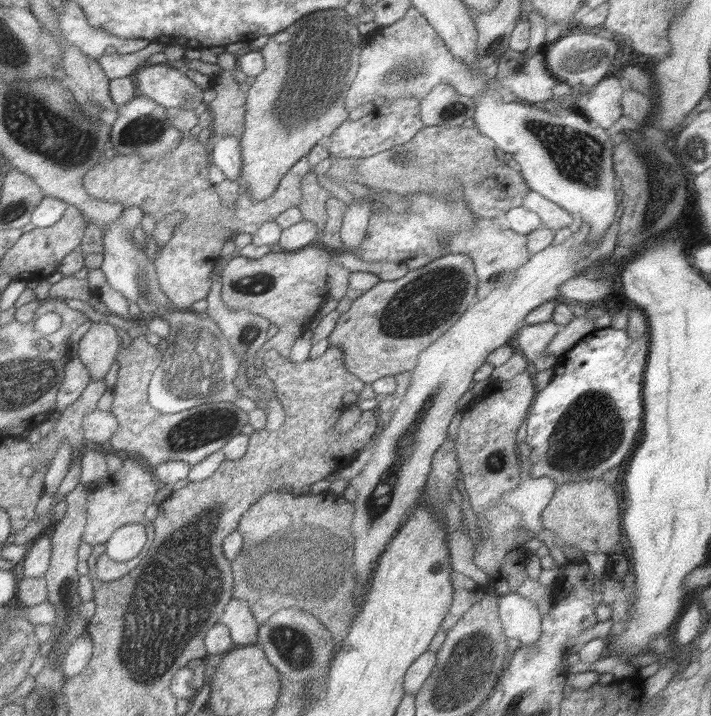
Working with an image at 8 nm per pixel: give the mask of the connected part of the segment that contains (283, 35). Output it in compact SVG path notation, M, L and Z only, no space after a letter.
M323 10L323 12L311 12L295 20L295 24L271 36L265 48L259 50L265 58L265 70L259 76L255 76L255 82L247 90L245 132L243 136L239 136L241 140L241 174L237 180L239 194L247 192L249 200L255 202L271 198L271 194L275 194L281 178L289 172L289 168L303 156L307 156L313 146L325 142L333 134L333 130L339 128L349 118L349 110L343 102L345 102L345 92L353 84L359 70L361 38L363 36L359 36L357 18L349 16L345 10Z

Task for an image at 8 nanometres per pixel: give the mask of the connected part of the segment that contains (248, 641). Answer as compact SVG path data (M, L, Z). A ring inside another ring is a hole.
M231 600L225 606L219 624L229 628L229 636L235 642L235 646L251 646L257 642L259 624L255 622L251 608L247 608L243 600Z

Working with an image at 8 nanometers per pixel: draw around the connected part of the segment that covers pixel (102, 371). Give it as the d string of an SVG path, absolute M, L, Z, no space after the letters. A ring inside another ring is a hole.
M93 322L91 328L83 334L83 338L77 344L77 358L87 368L91 382L103 380L109 372L113 358L121 352L119 336L115 326L107 322Z

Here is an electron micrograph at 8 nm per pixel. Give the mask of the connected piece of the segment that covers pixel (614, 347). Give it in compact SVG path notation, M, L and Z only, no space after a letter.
M599 328L595 332L589 332L589 336L581 338L579 344L575 344L571 350L567 350L563 356L559 356L559 362L557 366L553 368L553 378L551 382L537 392L531 408L529 408L529 414L527 414L527 446L531 450L529 454L529 476L531 478L543 478L547 476L549 480L553 480L553 484L561 486L561 484L581 484L581 482L587 482L587 480L601 480L601 476L607 472L607 470L613 470L617 468L623 458L633 450L635 446L635 440L637 436L641 434L641 428L643 428L643 412L645 412L645 404L643 404L643 376L645 376L645 368L647 368L647 354L649 354L649 336L643 334L643 336L629 336L627 330L615 330L615 328Z

